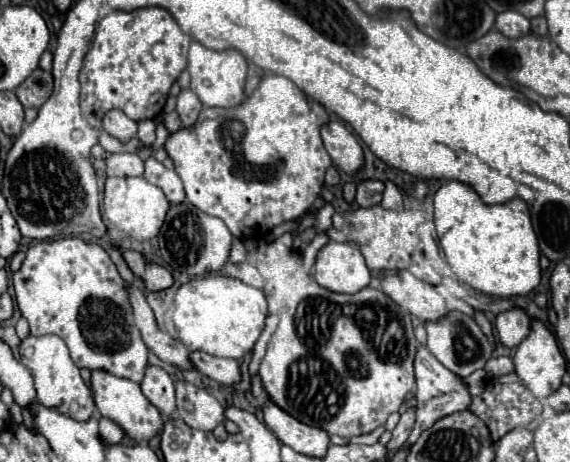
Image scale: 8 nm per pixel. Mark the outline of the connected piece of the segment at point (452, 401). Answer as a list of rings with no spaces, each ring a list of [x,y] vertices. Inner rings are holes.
[[[420,347],[418,353],[416,353],[416,361],[414,361],[414,369],[416,369],[416,407],[418,407],[418,421],[416,421],[416,427],[408,439],[408,443],[414,443],[418,439],[418,435],[432,427],[434,421],[438,421],[442,415],[452,415],[452,413],[458,413],[458,411],[466,411],[472,403],[472,397],[470,397],[470,391],[468,391],[468,385],[464,383],[464,379],[456,373],[452,373],[450,369],[446,369],[426,347]]]

